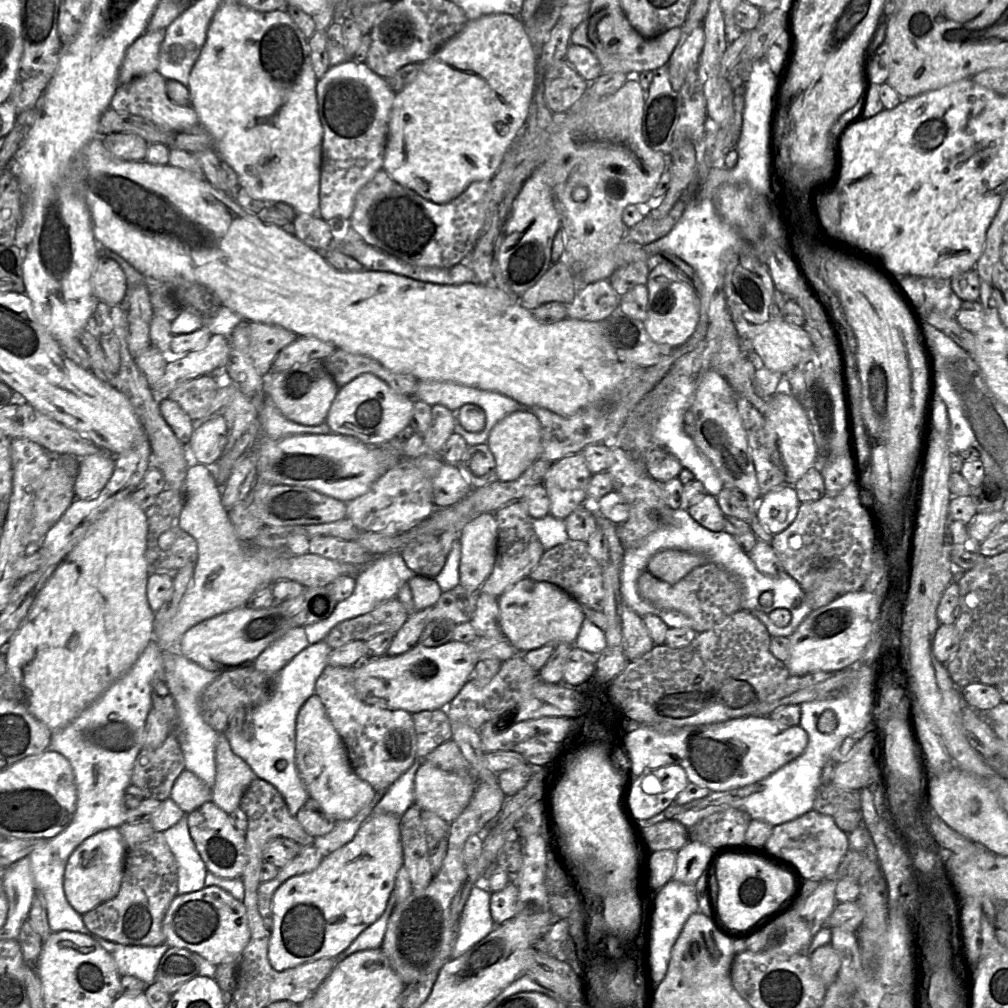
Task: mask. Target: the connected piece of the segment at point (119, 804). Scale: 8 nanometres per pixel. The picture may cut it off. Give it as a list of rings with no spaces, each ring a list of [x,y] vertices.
[[[150,641],[133,666],[113,683],[96,701],[83,710],[73,721],[53,732],[49,748],[62,754],[71,764],[77,788],[77,806],[70,825],[31,853],[30,865],[35,893],[44,897],[47,919],[52,932],[72,931],[85,934],[97,941],[110,953],[121,976],[134,976],[148,986],[156,981],[158,964],[170,948],[159,946],[122,945],[105,940],[92,933],[79,914],[68,902],[64,888],[64,872],[73,851],[86,839],[108,829],[119,828],[125,823],[124,793],[131,785],[136,757],[143,749],[144,728],[153,708],[153,683],[163,673],[163,651]]]

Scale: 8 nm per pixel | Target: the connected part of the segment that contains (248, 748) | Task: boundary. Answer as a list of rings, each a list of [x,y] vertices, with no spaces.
[[[322,640],[309,645],[280,671],[273,698],[252,714],[254,736],[246,740],[242,733],[225,732],[233,752],[242,758],[257,778],[272,784],[283,796],[290,815],[296,816],[309,798],[295,763],[296,718],[306,700],[315,694],[315,684],[328,665],[332,648]]]

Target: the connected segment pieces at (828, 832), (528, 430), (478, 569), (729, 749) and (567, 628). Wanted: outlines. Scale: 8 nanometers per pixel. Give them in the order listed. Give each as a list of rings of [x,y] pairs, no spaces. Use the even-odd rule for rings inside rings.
[[[813,809],[794,820],[773,826],[765,843],[766,848],[793,862],[806,880],[825,880],[836,877],[838,867],[850,849],[848,836],[830,815]]]
[[[519,410],[508,414],[491,430],[488,446],[496,460],[496,476],[503,482],[520,477],[542,452],[541,425],[530,410]]]
[[[484,513],[460,532],[460,584],[469,591],[480,588],[493,570],[498,541],[497,521],[493,513]]]
[[[745,716],[721,723],[682,727],[674,732],[659,732],[652,727],[641,726],[625,737],[635,777],[646,771],[676,764],[685,770],[689,782],[706,787],[711,792],[730,790],[758,782],[800,756],[807,744],[808,734],[800,725],[780,726],[768,716]]]
[[[524,577],[499,598],[499,624],[504,636],[520,652],[527,652],[547,644],[574,644],[585,619],[580,603],[559,586]]]

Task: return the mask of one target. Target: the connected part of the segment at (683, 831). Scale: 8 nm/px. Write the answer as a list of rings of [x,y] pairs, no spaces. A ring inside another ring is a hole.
[[[666,820],[643,827],[645,838],[652,851],[678,851],[688,841],[688,828],[675,820]]]

